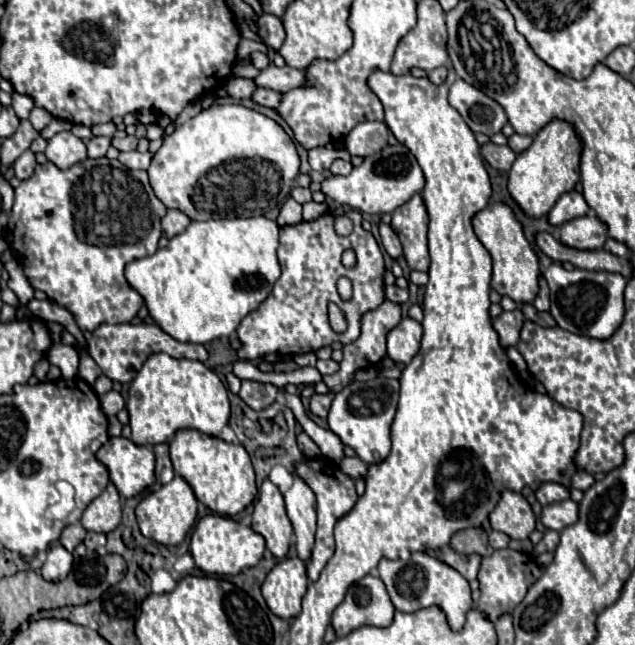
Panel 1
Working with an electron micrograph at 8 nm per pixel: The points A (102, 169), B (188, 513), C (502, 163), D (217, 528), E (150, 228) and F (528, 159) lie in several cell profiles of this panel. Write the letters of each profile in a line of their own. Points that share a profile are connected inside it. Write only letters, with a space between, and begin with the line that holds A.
A E
B
C
D
F

